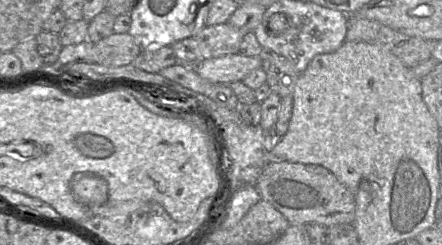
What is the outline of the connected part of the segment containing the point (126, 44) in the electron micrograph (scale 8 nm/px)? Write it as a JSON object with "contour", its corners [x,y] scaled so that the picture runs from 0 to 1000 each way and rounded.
{"contour":[[[256,135],[213,176],[219,261],[242,273],[294,269],[321,200],[292,135]]]}

